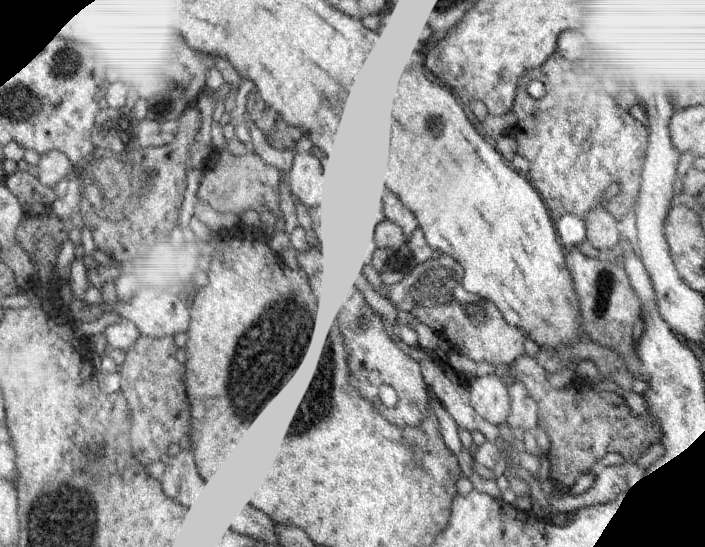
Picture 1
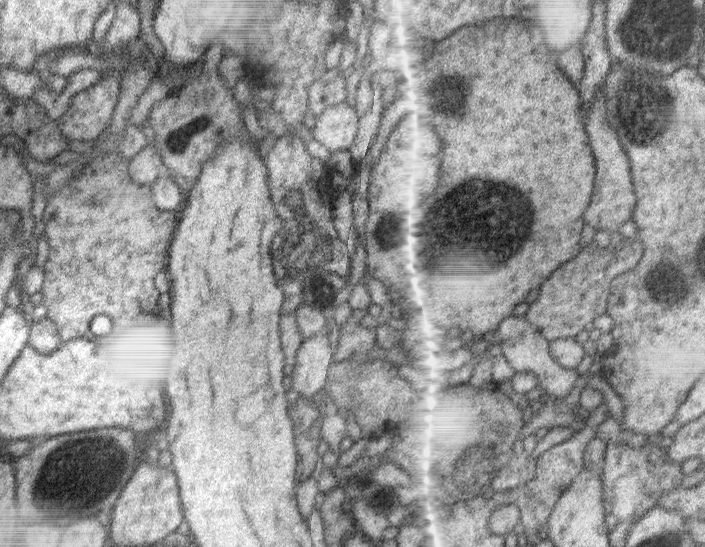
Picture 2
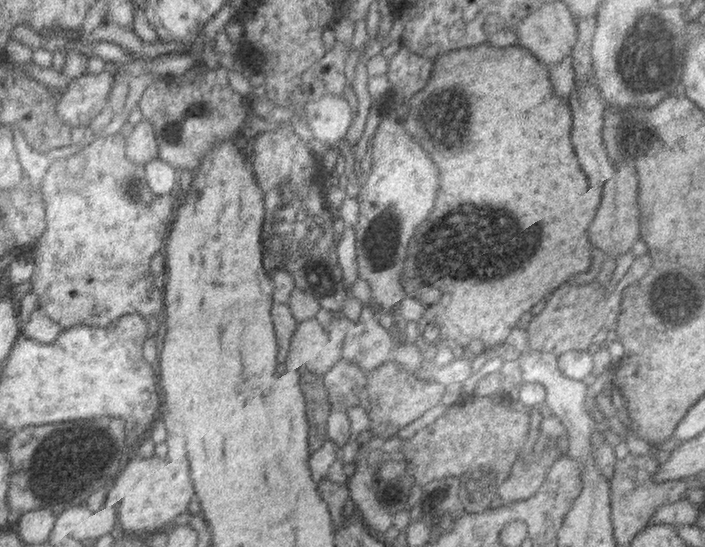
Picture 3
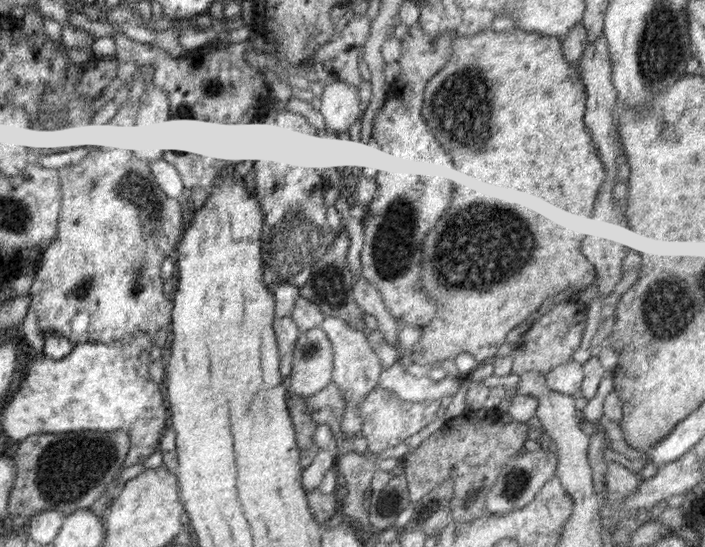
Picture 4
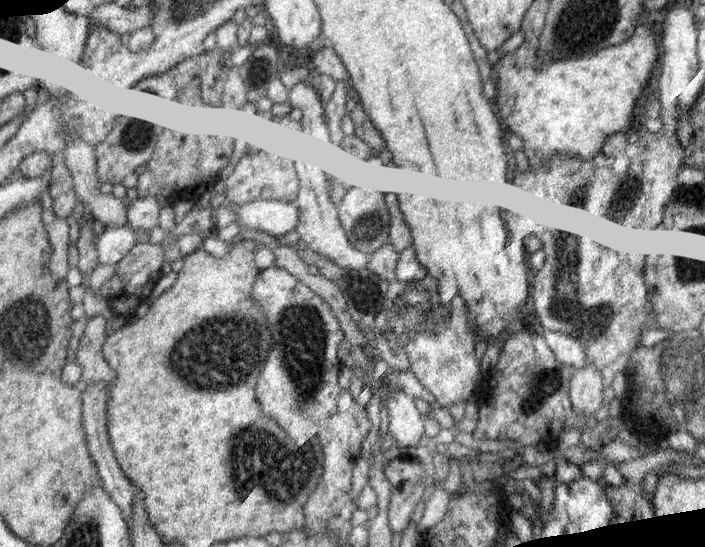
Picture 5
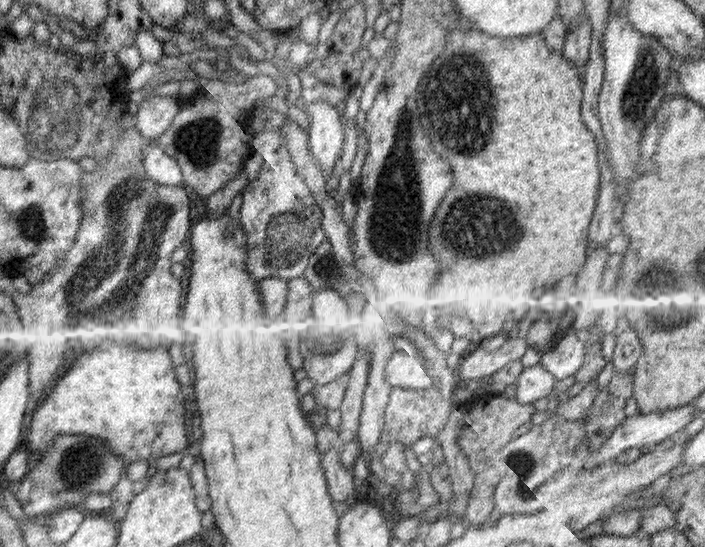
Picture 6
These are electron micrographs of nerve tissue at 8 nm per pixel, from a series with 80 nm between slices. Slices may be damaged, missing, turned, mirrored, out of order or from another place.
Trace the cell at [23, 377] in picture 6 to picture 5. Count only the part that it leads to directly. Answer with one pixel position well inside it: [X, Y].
[679, 67]

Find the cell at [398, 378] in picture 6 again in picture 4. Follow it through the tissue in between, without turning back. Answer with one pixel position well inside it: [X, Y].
[422, 390]

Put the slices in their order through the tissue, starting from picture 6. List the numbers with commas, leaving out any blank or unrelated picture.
6, 5, 4, 3, 2, 1

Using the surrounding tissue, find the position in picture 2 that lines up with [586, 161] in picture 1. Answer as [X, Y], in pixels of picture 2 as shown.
[108, 237]

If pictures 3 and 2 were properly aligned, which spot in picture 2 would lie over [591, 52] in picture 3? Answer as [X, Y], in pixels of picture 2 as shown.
[601, 28]

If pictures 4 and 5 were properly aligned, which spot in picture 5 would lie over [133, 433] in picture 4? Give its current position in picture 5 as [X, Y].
[529, 76]

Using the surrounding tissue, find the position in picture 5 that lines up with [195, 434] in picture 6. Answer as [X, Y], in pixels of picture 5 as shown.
[483, 83]

